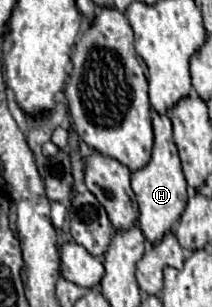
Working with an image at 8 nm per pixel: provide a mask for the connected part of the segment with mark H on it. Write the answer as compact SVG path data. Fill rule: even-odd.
M153 111L151 115L153 115L153 135L155 135L153 153L145 167L131 173L131 187L139 203L139 227L151 243L157 243L177 223L177 217L181 217L187 201L187 183L181 171L177 147L173 143L169 117L157 111Z

